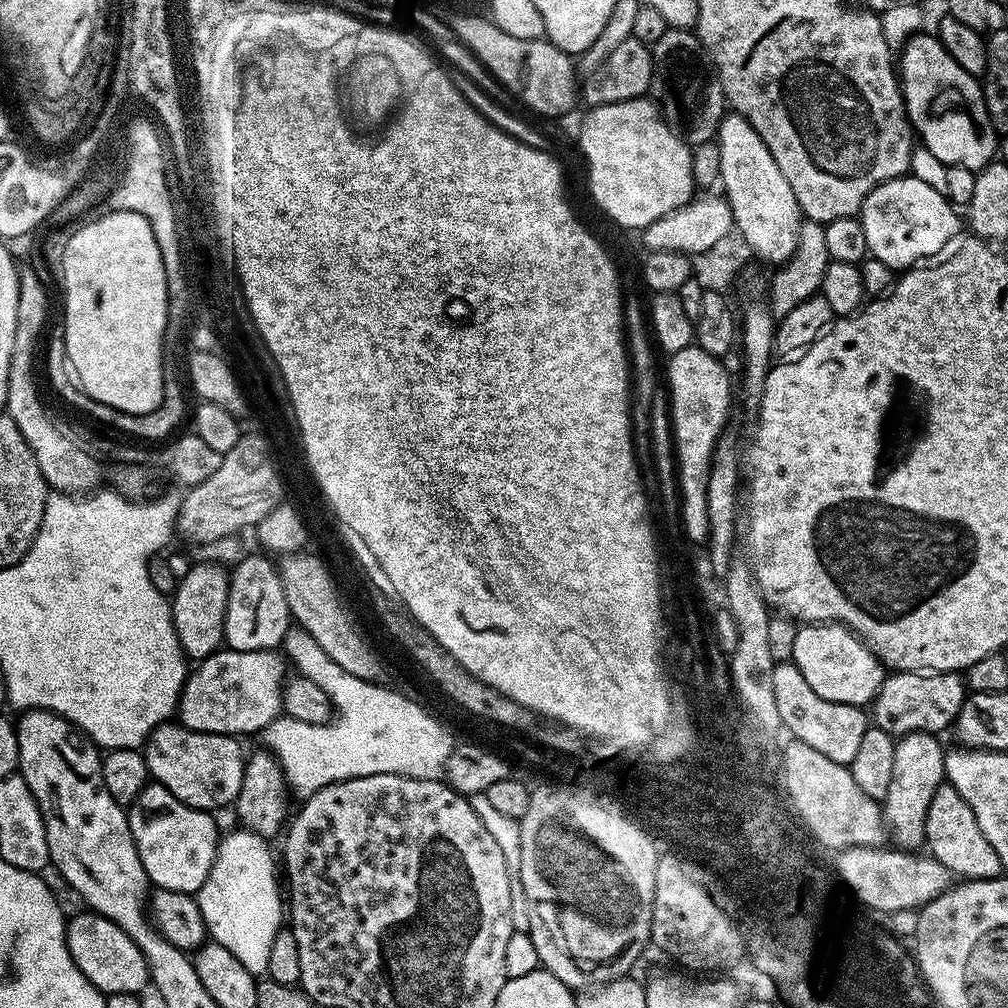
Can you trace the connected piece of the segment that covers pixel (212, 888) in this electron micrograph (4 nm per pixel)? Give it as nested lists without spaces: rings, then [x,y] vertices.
[[[243,826],[237,829],[237,832],[228,832],[225,836],[223,833],[219,837],[216,857],[198,903],[208,936],[226,946],[246,970],[260,978],[268,971],[270,946],[282,927],[282,888],[276,885],[278,864],[272,861],[269,841]]]

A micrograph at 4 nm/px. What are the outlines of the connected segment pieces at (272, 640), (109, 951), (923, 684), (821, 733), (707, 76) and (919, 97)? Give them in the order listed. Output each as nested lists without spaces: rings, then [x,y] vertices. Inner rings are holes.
[[[245,555],[231,569],[228,585],[228,604],[224,616],[224,644],[234,650],[276,650],[283,645],[284,635],[290,627],[288,603],[284,593],[284,583],[280,577],[277,565],[267,560],[269,557]]]
[[[83,910],[66,924],[68,949],[70,958],[74,958],[74,966],[82,970],[82,974],[99,992],[112,996],[132,996],[149,987],[148,963],[142,958],[142,950],[134,946],[134,942],[114,922],[97,912]]]
[[[893,671],[890,676],[890,684],[892,680],[892,724],[890,723],[890,731],[893,737],[899,738],[905,736],[910,732],[930,732],[933,734],[944,734],[944,731],[957,723],[957,720],[961,717],[961,711],[964,706],[964,698],[966,695],[966,689],[964,689],[963,675],[960,672],[897,672]]]
[[[791,662],[777,663],[773,667],[772,678],[781,725],[788,727],[795,739],[801,740],[811,749],[818,750],[831,761],[847,766],[851,764],[854,753],[862,743],[862,734],[866,734],[870,726],[870,720],[864,717],[865,709],[820,698],[810,688],[810,682],[802,678],[796,665]]]
[[[669,28],[656,44],[651,45],[652,87],[651,99],[664,121],[687,144],[695,146],[715,137],[720,121],[726,115],[726,101],[722,82],[718,78],[712,60],[695,31],[686,28]]]
[[[915,34],[905,42],[898,56],[904,108],[919,143],[947,166],[963,166],[979,172],[998,156],[998,133],[984,101],[977,77],[966,74],[942,46],[939,35]]]

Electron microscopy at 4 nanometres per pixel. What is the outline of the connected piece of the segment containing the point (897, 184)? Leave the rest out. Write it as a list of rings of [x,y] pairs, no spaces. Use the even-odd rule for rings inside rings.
[[[909,174],[882,182],[870,190],[870,194],[866,194],[866,202],[862,202],[858,219],[862,230],[866,230],[869,253],[893,270],[907,270],[929,258],[939,257],[949,247],[947,244],[960,232],[960,220],[962,224],[961,213],[959,216],[956,212],[959,211],[948,201],[947,196]]]

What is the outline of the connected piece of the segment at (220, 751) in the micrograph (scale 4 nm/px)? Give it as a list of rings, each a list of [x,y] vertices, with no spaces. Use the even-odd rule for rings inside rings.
[[[165,722],[148,735],[148,743],[142,751],[149,777],[170,790],[178,802],[191,808],[217,810],[227,804],[229,807],[242,786],[246,752],[240,749],[240,744],[235,736],[191,732],[179,722]]]

